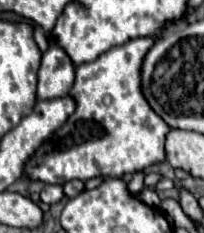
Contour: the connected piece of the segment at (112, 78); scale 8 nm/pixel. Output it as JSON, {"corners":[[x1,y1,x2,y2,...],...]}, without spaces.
{"corners":[[130,40,130,44,124,44,122,48,112,48,110,52,106,52,106,56,100,56,98,60,94,60,94,64,82,64,76,68,76,80,70,90,70,94,76,100,76,112,46,144,38,148,34,158,26,164,24,174,28,174,32,180,42,180,48,184,64,184,72,178,78,178,78,180,88,180,94,176,118,178,122,174,134,174,150,168,152,164,160,164,166,160,164,144,170,128,146,104,138,88,140,64,150,44,152,40]]}

